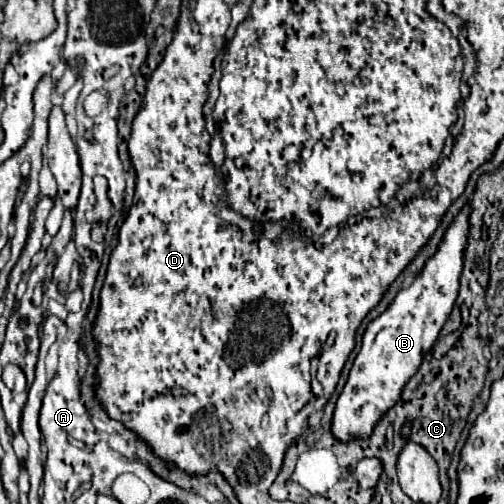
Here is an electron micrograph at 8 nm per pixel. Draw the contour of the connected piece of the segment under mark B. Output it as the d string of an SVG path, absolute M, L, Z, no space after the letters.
M465 204L445 230L437 252L425 262L415 282L409 288L401 288L387 310L367 324L361 350L355 356L347 384L333 412L333 434L339 440L347 442L351 438L367 438L379 418L399 400L403 386L417 372L423 356L433 348L459 292L463 252L467 248L469 234L469 214L471 206Z

